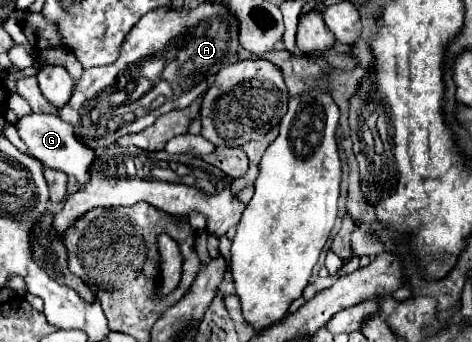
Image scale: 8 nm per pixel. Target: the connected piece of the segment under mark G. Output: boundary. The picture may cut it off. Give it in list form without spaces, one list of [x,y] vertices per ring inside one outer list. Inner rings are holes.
[[[30,113],[30,115],[24,115],[22,119],[16,121],[16,129],[18,129],[20,139],[30,149],[30,155],[40,159],[46,167],[64,171],[66,175],[74,175],[78,183],[86,183],[88,181],[88,169],[90,169],[90,165],[94,161],[94,151],[84,147],[74,137],[74,127],[70,123],[62,121],[54,113],[52,115],[50,113]]]

